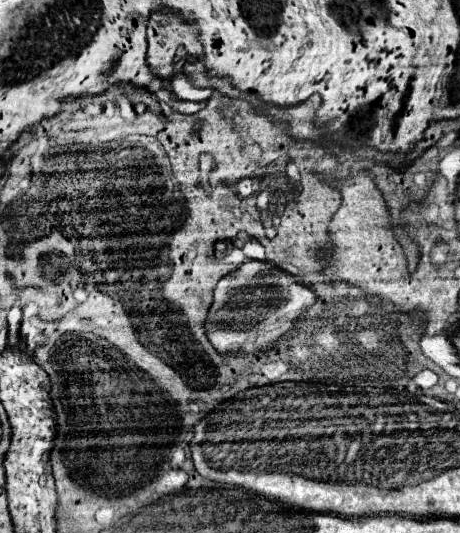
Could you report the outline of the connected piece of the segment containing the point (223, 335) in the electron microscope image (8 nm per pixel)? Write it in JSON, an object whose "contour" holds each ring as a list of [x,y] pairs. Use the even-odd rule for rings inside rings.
{"contour":[[[245,261],[239,269],[223,275],[213,291],[211,311],[205,319],[207,339],[221,355],[265,355],[273,349],[299,315],[317,303],[311,287],[297,283],[295,277],[283,269],[275,269],[269,261]]]}

